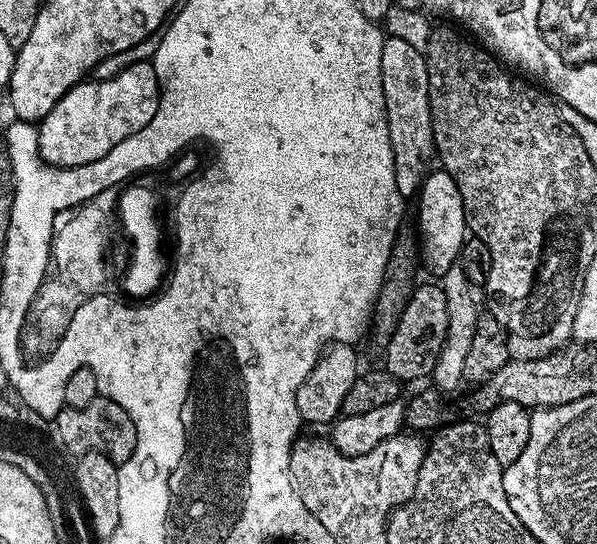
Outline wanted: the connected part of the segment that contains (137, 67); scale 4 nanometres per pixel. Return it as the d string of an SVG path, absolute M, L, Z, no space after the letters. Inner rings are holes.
M150 61L133 64L125 72L113 76L109 80L84 80L78 82L73 89L57 104L53 104L53 112L45 116L43 121L38 123L39 128L39 154L50 166L84 166L101 160L121 140L133 136L133 132L141 132L149 120L153 120L153 112L157 112L159 103L159 81L154 65Z

